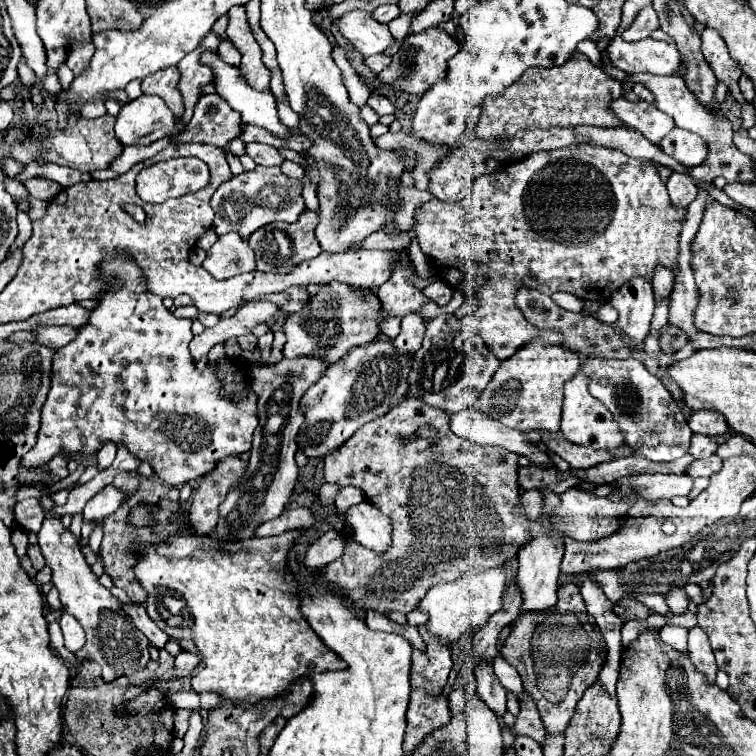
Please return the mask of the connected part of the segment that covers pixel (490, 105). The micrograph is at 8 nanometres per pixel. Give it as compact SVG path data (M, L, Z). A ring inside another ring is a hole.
M576 53L560 67L532 67L526 71L508 91L500 95L488 95L482 103L480 123L476 127L478 139L492 137L512 137L520 129L548 129L548 127L576 127L576 125L596 125L596 127L618 127L620 119L608 111L608 103L622 95L622 83L596 67L587 56Z

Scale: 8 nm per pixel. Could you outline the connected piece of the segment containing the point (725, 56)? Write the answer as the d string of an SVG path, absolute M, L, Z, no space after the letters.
M704 29L704 33L700 35L700 41L702 41L702 53L704 53L706 61L710 63L716 79L722 81L730 93L738 93L740 91L738 79L742 75L742 69L730 57L724 39L718 35L718 31Z

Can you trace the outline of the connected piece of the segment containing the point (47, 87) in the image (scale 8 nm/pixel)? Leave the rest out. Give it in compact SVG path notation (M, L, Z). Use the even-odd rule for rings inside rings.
M48 70L46 76L42 80L44 90L51 93L52 95L58 95L63 90L58 76L55 71Z

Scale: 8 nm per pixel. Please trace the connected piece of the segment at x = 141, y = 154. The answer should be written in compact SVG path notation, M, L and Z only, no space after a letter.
M156 141L156 143L148 145L148 147L126 147L126 149L122 151L120 159L116 159L116 163L112 163L110 169L122 175L122 173L126 173L132 165L154 157L154 155L156 155L158 151L162 151L164 147L166 147L166 143L162 143L162 141Z

